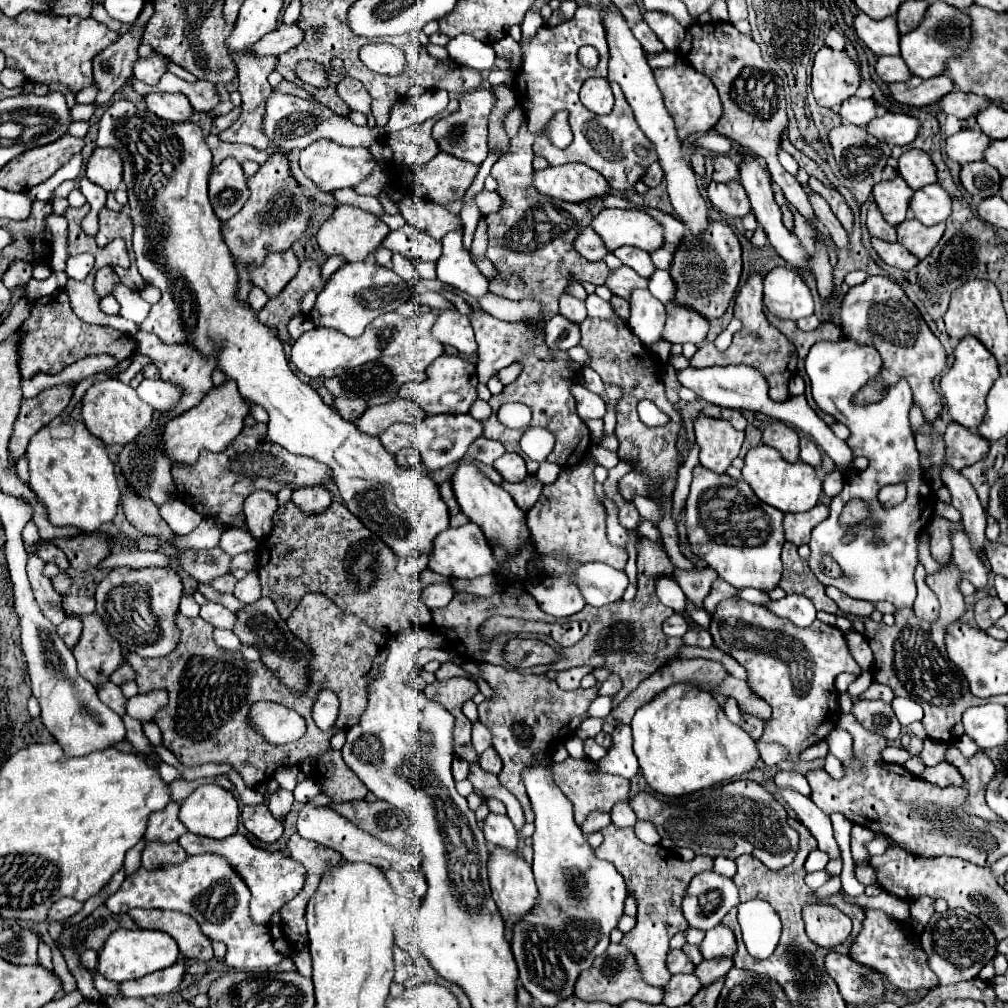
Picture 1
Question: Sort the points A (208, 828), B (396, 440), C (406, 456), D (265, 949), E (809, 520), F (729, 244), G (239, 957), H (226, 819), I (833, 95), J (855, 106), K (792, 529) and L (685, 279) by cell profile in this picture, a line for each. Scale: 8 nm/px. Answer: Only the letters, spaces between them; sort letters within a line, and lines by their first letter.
A H
B
C
D G
E K
F L
I
J

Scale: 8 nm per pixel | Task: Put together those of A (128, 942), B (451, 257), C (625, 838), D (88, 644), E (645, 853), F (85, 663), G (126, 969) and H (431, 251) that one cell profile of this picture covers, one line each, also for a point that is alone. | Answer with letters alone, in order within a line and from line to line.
A G
B
C E
D F
H

